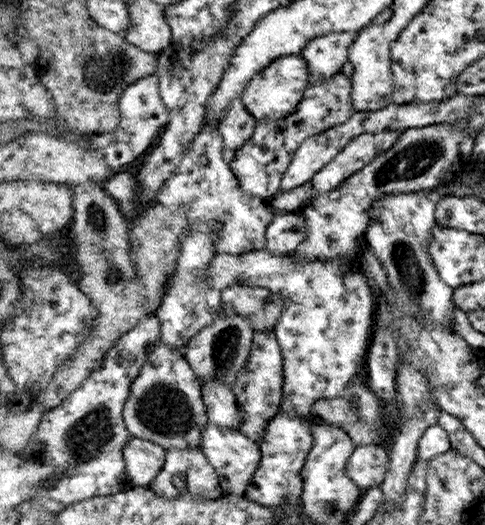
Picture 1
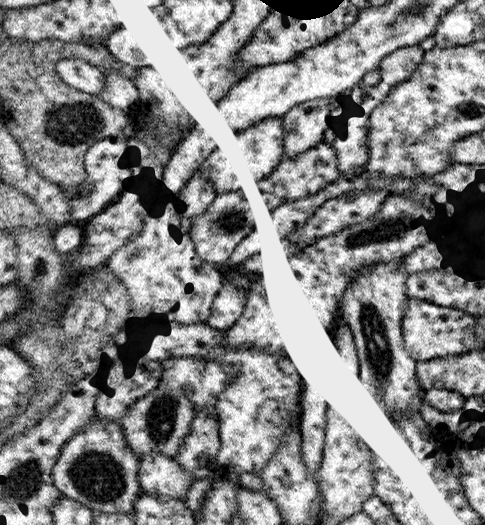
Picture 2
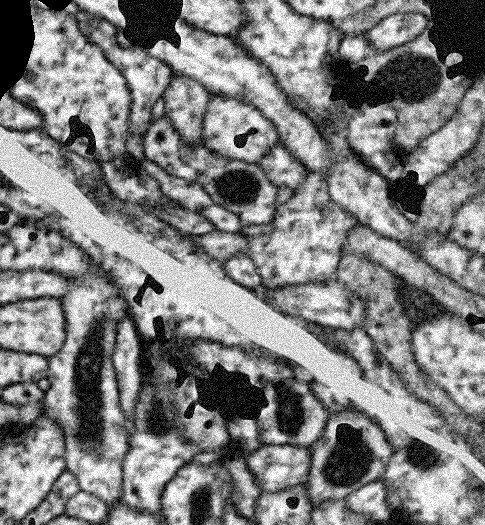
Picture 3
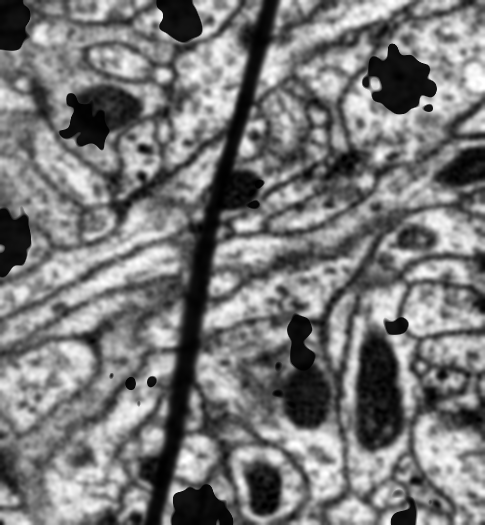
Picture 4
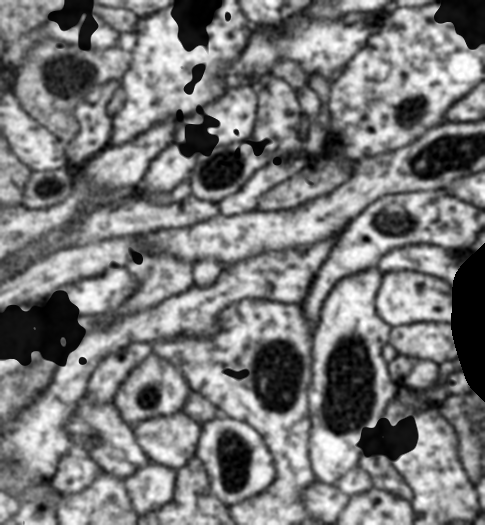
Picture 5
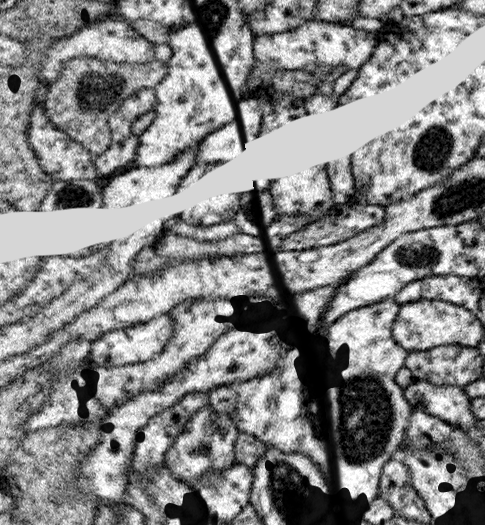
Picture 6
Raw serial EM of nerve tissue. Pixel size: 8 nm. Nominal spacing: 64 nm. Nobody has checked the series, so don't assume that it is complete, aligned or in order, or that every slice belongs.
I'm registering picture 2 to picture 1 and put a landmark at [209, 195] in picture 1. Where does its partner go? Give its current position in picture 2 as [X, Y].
[164, 258]

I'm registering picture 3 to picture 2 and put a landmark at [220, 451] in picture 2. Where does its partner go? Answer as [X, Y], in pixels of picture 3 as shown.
[224, 433]

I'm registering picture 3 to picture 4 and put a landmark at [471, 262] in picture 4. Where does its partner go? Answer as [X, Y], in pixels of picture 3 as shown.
[0, 280]

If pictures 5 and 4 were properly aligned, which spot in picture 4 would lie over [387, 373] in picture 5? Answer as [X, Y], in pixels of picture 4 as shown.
[414, 388]

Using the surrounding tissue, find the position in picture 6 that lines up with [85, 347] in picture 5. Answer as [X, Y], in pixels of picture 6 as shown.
[136, 396]

